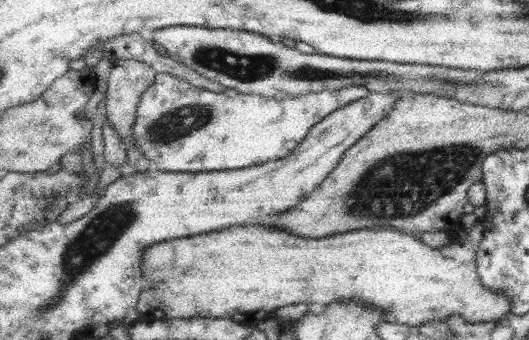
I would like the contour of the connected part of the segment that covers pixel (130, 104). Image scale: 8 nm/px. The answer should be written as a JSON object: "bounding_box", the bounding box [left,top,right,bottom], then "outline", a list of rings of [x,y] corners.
{"bounding_box":[106,59,157,172],"outline":[[[117,59],[112,66],[111,76],[108,78],[109,87],[106,91],[107,119],[124,141],[128,153],[128,159],[126,159],[127,170],[131,172],[142,172],[148,165],[146,157],[135,145],[133,125],[138,117],[142,94],[153,85],[157,74],[156,69],[142,61]]]}

